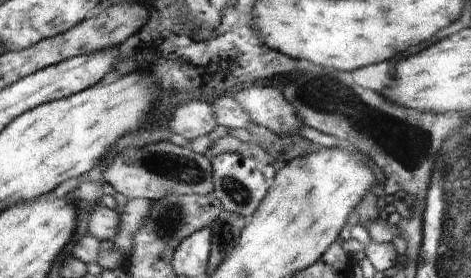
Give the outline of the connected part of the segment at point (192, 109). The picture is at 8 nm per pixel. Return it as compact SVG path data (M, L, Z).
M199 99L183 103L169 123L172 133L178 133L188 140L199 135L208 135L217 126L214 108Z

